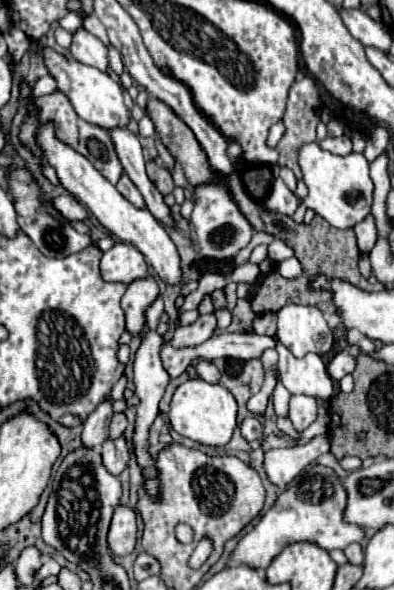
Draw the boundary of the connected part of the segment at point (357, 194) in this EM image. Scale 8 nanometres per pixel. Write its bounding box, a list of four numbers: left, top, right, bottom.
[297,143,373,229]

